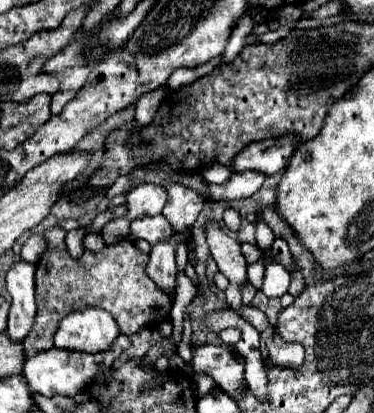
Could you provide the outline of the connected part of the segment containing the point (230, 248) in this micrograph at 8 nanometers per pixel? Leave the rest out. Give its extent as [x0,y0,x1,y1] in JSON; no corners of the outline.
[206,219,248,309]

